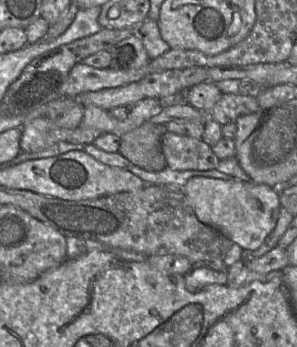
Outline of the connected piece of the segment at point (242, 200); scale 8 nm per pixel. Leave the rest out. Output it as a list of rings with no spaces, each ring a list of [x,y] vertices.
[[[201,176],[192,177],[185,184],[184,194],[200,222],[218,230],[225,237],[242,247],[246,253],[254,252],[263,244],[275,228],[281,210],[279,188],[254,182],[244,182],[239,179],[226,181]]]

